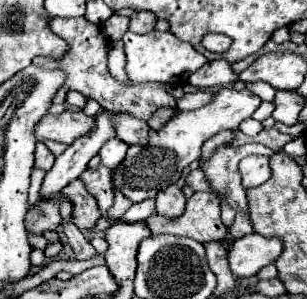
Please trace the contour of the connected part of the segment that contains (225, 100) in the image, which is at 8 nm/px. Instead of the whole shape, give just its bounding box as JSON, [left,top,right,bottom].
[114,88,260,202]

